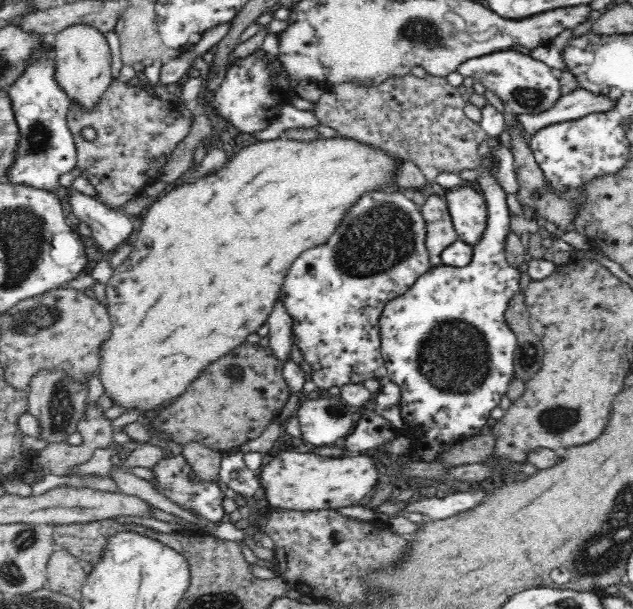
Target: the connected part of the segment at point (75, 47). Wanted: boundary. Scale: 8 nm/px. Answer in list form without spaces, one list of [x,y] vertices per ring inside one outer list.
[[[89,24],[70,25],[63,31],[52,35],[54,42],[55,80],[67,92],[71,103],[84,109],[95,109],[96,103],[105,93],[112,80],[111,48],[106,35]]]

